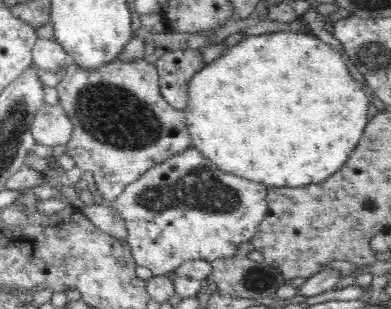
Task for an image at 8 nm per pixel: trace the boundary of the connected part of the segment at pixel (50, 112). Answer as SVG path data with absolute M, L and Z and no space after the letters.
M45 103L34 116L31 133L40 146L60 146L69 141L72 127L60 104Z

